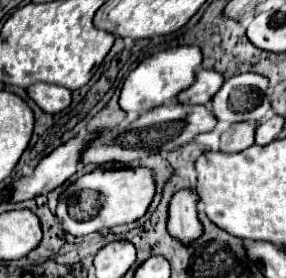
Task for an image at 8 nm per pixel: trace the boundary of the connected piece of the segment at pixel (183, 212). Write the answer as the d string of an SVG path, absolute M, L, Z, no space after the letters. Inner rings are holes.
M194 188L178 190L170 200L168 212L168 234L180 244L194 244L204 236L204 224L198 218L200 212L200 196Z

